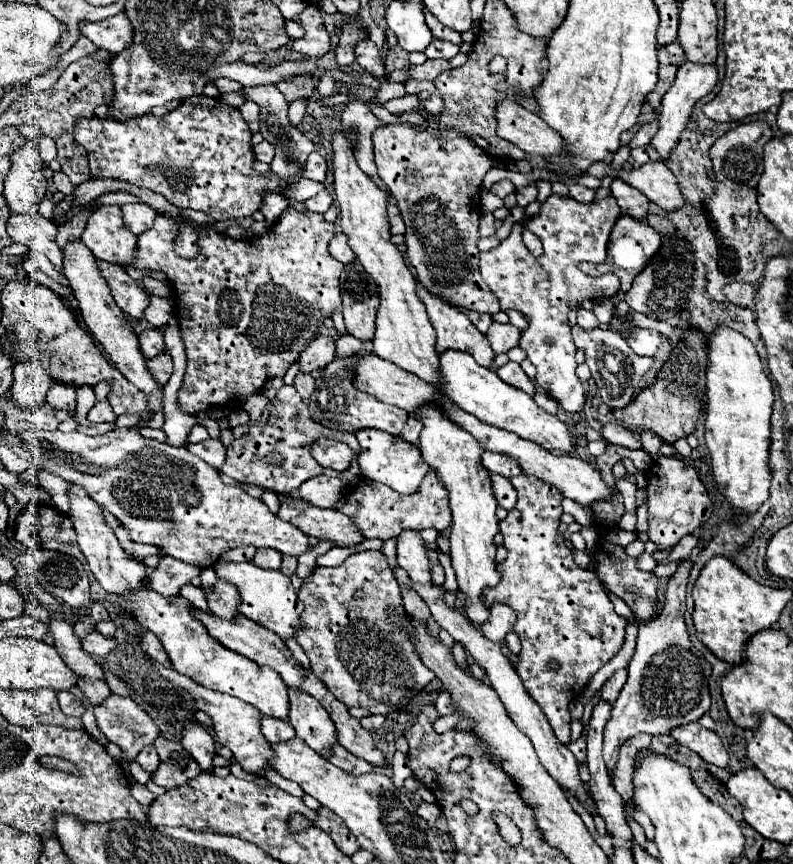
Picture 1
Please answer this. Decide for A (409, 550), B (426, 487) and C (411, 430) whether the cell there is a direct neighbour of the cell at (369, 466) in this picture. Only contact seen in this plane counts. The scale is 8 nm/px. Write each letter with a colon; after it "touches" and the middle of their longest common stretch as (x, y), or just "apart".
A: apart
B: touches (394, 489)
C: touches (407, 441)

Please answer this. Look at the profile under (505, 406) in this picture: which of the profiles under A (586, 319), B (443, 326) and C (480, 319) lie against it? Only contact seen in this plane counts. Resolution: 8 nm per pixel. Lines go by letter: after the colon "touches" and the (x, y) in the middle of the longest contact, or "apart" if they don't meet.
A: apart
B: touches (468, 353)
C: apart

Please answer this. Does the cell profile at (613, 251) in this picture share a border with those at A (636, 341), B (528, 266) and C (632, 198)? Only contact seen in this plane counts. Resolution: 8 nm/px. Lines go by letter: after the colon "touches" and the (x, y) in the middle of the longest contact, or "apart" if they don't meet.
A: apart
B: touches (603, 261)
C: touches (632, 217)

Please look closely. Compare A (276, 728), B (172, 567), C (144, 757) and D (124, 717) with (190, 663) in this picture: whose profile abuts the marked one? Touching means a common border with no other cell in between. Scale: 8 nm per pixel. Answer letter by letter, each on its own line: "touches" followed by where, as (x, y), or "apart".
A: touches (276, 717)
B: touches (158, 591)
C: apart
D: apart

